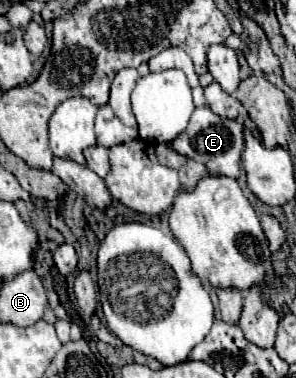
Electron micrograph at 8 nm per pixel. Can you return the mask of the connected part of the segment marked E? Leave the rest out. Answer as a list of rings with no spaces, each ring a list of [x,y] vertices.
[[[199,107],[193,111],[187,129],[177,135],[171,143],[171,149],[203,163],[211,175],[225,175],[237,179],[241,175],[241,153],[243,153],[243,125],[233,119],[221,119],[209,107]]]

